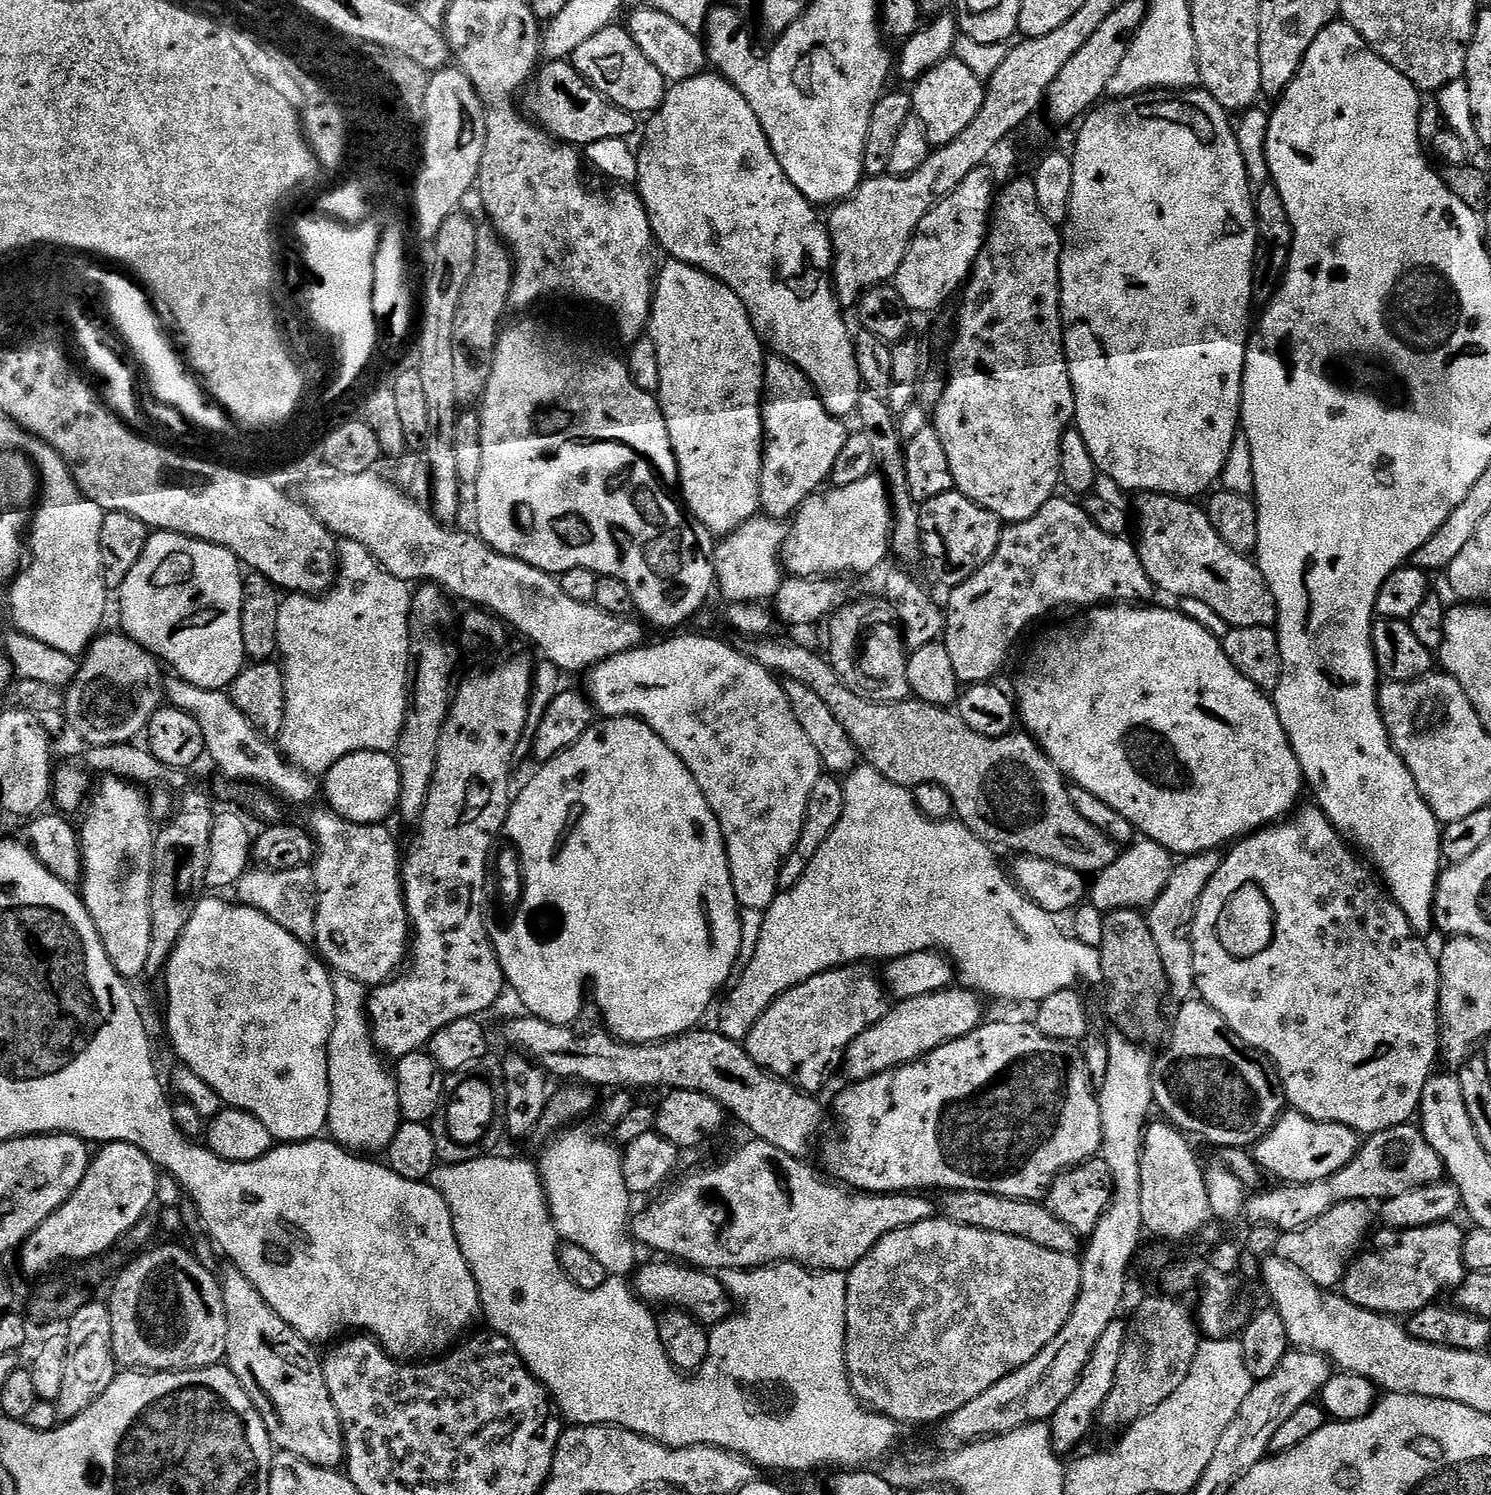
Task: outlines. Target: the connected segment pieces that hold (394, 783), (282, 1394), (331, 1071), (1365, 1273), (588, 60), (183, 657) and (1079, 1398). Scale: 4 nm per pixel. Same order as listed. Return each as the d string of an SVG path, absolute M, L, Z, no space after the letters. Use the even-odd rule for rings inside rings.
M360 751L340 759L325 773L322 796L328 802L329 811L355 824L381 824L397 811L401 796L401 774L391 753Z
M231 1262L225 1263L225 1268L221 1267L218 1272L220 1289L222 1290L222 1298L226 1306L226 1322L228 1323L228 1355L226 1357L226 1366L234 1374L234 1378L238 1378L238 1382L242 1382L242 1390L246 1390L246 1394L252 1396L254 1406L258 1410L258 1414L262 1414L262 1422L266 1422L266 1430L272 1436L273 1445L280 1452L288 1452L291 1456L297 1456L299 1460L310 1462L319 1468L335 1468L339 1469L344 1464L344 1431L340 1425L338 1418L338 1410L334 1406L334 1402L330 1398L330 1390L326 1390L326 1378L324 1377L324 1365L321 1357L316 1357L317 1349L308 1341L296 1333L296 1331L285 1322L277 1312L266 1302L266 1298L262 1298L262 1294L258 1294L256 1287L250 1282L250 1278L246 1278L246 1274L242 1274L242 1270L238 1270L238 1266Z
M340 976L336 984L336 1025L332 1028L332 1037L328 1043L328 1123L327 1131L331 1139L341 1148L347 1148L357 1154L383 1153L400 1128L402 1117L396 1089L396 1077L386 1065L372 1042L372 1033L366 1011L366 988L348 976Z
M1456 1222L1425 1228L1384 1228L1376 1234L1349 1265L1342 1281L1342 1295L1354 1306L1382 1316L1408 1318L1427 1304L1437 1303L1443 1292L1451 1293L1464 1281L1465 1229Z
M613 26L594 34L584 45L578 46L570 58L578 74L588 80L611 104L616 104L622 111L633 114L651 114L664 101L666 81L664 75L638 50L634 38L622 26Z
M153 531L145 542L141 557L135 562L130 574L126 575L126 580L119 588L120 597L120 624L123 635L129 636L136 644L141 644L146 651L159 658L165 665L172 667L171 671L180 676L188 684L193 684L206 690L215 692L227 689L238 678L238 674L246 667L246 657L242 646L242 602L244 601L244 578L240 560L228 548L223 548L217 544L211 544L205 540L196 540L192 536L180 536L177 532Z
M1120 1318L1113 1320L1110 1326L1106 1326L1102 1338L1098 1338L1098 1346L1094 1346L1090 1354L1090 1362L1086 1362L1082 1370L1080 1380L1074 1386L1074 1390L1070 1390L1070 1398L1066 1398L1066 1402L1062 1402L1058 1410L1054 1410L1050 1427L1052 1445L1057 1456L1067 1457L1067 1452L1074 1451L1091 1434L1092 1426L1094 1428L1097 1425L1102 1406L1114 1386L1114 1374L1118 1374L1118 1362L1122 1359L1122 1346L1126 1342L1127 1333L1125 1321Z

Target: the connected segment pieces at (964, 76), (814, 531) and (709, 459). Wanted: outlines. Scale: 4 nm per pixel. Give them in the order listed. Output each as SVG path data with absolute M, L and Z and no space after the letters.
M955 58L938 62L938 66L911 85L912 111L922 126L926 126L926 138L930 138L933 149L954 142L954 138L974 122L978 110L982 110L985 87L985 81L978 79L961 60Z
M873 474L862 478L862 482L854 482L854 486L833 487L831 491L810 497L791 517L788 537L780 552L782 568L788 576L801 576L807 580L844 578L847 572L872 572L884 559L889 559L893 514L889 487L883 476Z
M671 258L666 262L657 273L651 318L646 329L647 336L654 342L654 350L658 350L660 409L680 471L678 483L684 491L683 503L695 520L708 527L713 537L723 538L761 511L760 471L764 461L762 397L766 348L754 330L746 306L734 290L688 263Z

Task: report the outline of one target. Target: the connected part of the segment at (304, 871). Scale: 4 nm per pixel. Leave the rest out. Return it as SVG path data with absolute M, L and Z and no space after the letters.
M263 866L253 867L234 886L235 899L248 908L266 914L282 930L294 934L294 938L308 942L316 935L316 878L311 867L287 868L271 872Z

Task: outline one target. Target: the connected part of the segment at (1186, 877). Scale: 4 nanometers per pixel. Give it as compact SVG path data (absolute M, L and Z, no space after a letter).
M1219 851L1200 852L1197 856L1183 857L1173 867L1170 882L1166 884L1160 897L1146 912L1148 925L1154 934L1154 942L1158 946L1158 954L1162 958L1162 966L1168 975L1168 990L1171 999L1176 999L1176 1002L1193 999L1196 992L1192 937L1188 931L1196 916L1196 908L1200 904L1202 894L1206 886L1210 886L1210 878L1218 874L1221 859Z

